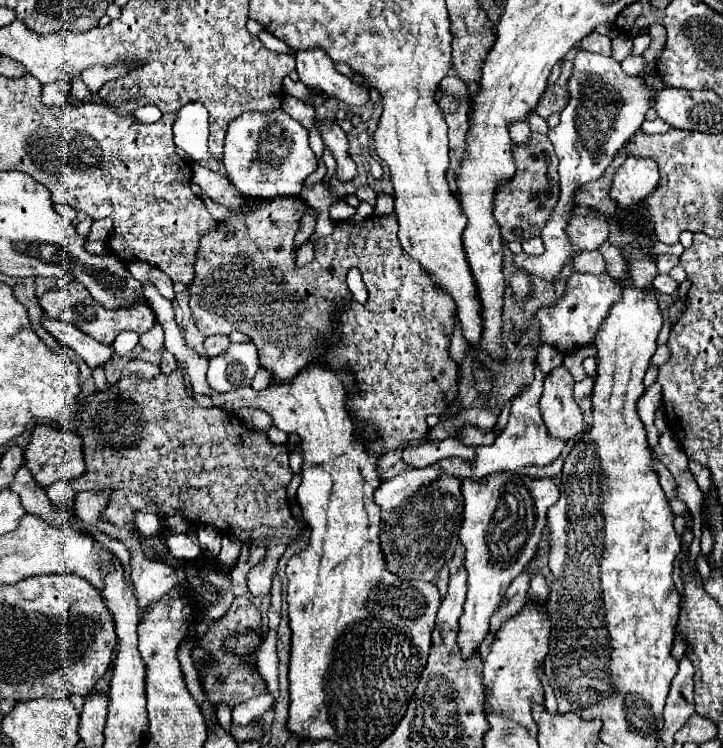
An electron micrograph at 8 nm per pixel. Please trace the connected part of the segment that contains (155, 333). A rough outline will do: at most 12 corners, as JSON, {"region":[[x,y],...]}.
{"region":[[156,325],[150,333],[140,337],[142,347],[160,351],[164,331]]}

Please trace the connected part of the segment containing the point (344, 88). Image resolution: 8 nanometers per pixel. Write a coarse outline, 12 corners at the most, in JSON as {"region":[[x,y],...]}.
{"region":[[324,49],[296,51],[300,81],[326,97],[364,105],[368,91],[336,71]]}

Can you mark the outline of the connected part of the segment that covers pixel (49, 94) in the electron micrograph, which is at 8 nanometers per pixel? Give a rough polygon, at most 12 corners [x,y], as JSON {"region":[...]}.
{"region":[[72,79],[44,85],[40,99],[58,107],[70,97]]}

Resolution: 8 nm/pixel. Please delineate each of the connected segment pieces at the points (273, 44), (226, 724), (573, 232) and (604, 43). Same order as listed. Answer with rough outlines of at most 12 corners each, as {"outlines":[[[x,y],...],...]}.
{"outlines":[[[265,29],[258,38],[270,51],[294,53],[280,41]],[[220,703],[216,709],[221,727],[230,732],[232,709],[227,703]],[[576,215],[566,235],[582,251],[608,239],[606,217]],[[590,33],[580,47],[590,53],[612,55],[610,37]]]}

